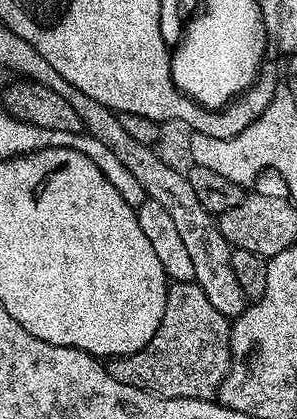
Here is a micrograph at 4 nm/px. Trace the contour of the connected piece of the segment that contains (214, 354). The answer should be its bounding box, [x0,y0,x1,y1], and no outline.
[107,280,232,401]

